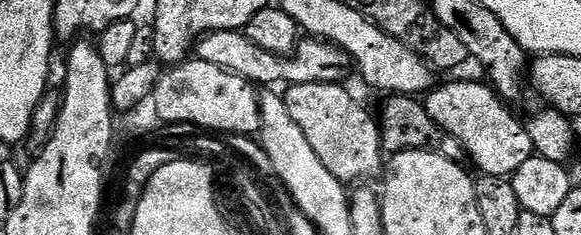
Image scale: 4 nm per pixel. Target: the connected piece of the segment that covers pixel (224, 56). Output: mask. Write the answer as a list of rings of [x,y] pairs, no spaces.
[[[217,30],[205,34],[194,43],[193,54],[198,61],[213,64],[225,72],[233,72],[259,88],[274,87],[274,82],[293,86],[310,82],[342,83],[343,73],[347,69],[350,71],[353,66],[345,51],[322,38],[304,37],[292,53],[280,56],[253,44],[253,40],[249,40],[249,36],[242,30]]]

